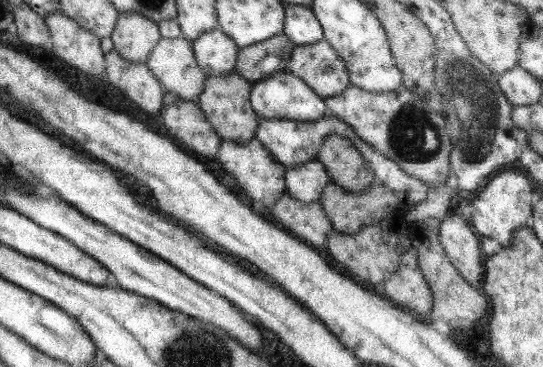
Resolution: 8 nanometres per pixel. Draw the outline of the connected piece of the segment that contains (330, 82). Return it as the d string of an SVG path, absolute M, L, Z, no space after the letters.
M325 40L297 46L291 54L287 72L301 78L323 100L341 94L351 85L345 61Z

